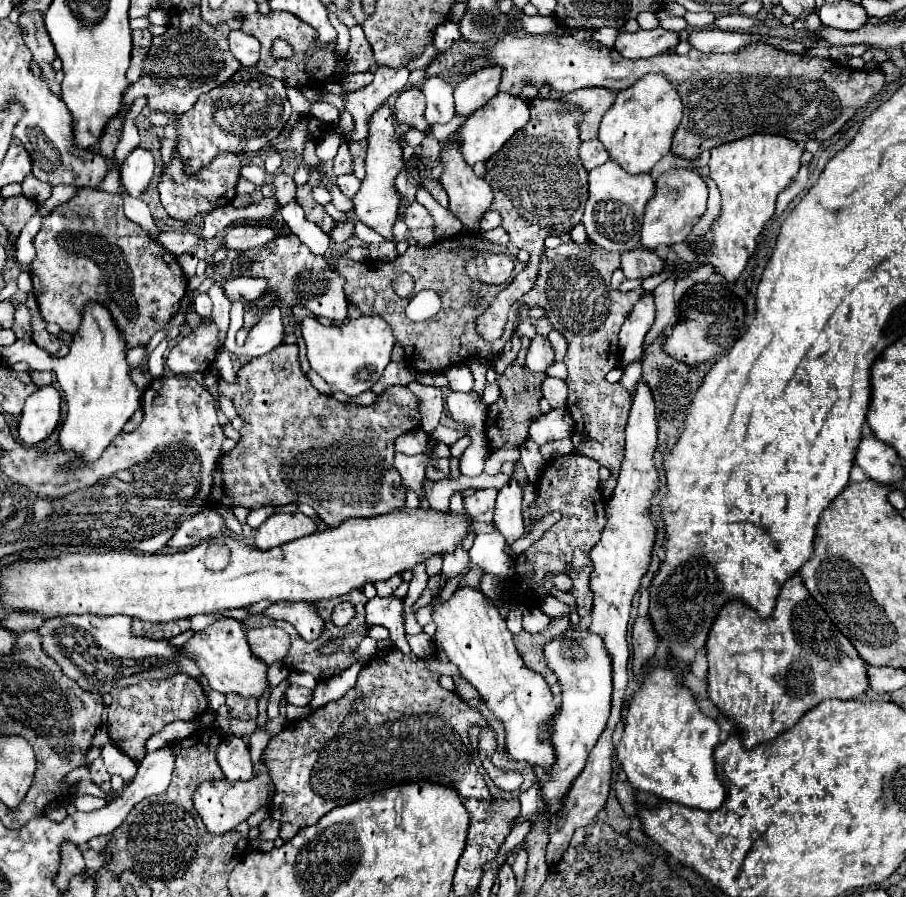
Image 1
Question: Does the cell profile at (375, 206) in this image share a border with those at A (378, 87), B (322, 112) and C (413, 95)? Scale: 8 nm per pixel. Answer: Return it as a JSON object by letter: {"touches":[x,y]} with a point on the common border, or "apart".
{"A":{"touches":[370,116]},"B":"apart","C":{"touches":[393,112]}}

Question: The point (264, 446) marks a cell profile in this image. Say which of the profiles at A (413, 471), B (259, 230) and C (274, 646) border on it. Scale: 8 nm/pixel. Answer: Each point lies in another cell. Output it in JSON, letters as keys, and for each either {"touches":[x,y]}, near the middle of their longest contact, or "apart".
{"A":{"touches":[398,471]},"B":"apart","C":"apart"}

